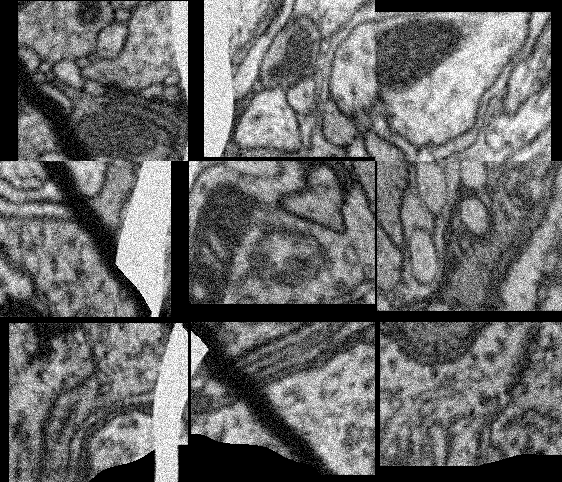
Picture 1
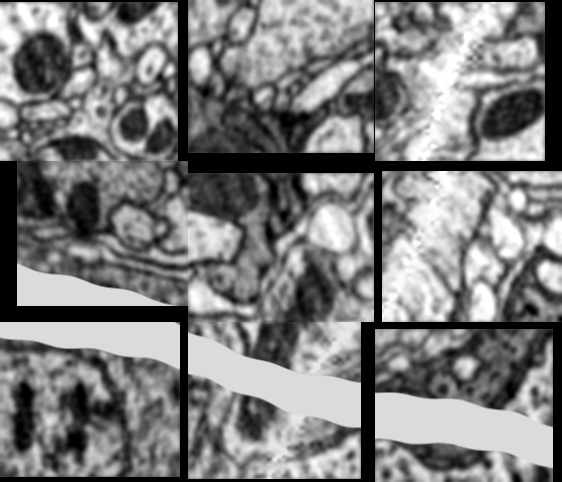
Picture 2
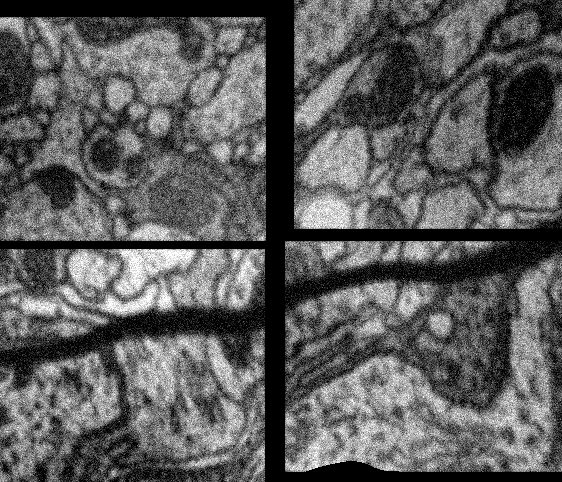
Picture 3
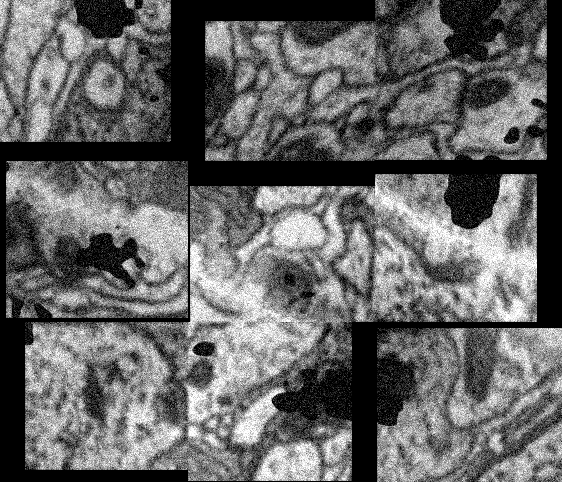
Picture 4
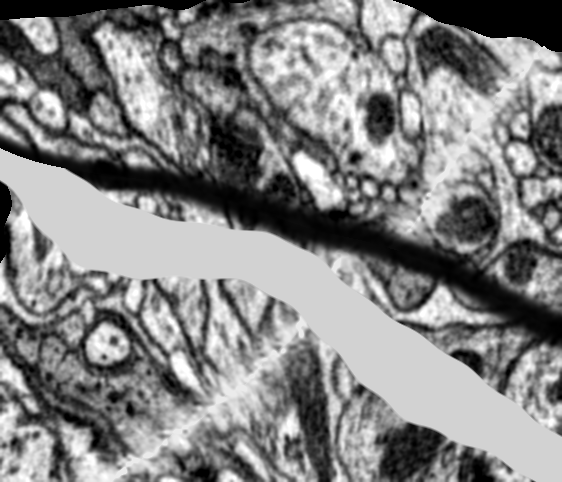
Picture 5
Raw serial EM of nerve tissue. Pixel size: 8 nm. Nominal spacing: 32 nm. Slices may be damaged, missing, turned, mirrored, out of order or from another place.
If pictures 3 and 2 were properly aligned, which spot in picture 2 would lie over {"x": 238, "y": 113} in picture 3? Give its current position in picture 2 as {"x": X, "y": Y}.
{"x": 275, "y": 58}

